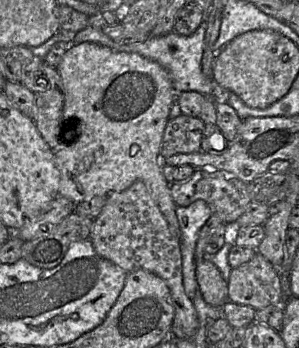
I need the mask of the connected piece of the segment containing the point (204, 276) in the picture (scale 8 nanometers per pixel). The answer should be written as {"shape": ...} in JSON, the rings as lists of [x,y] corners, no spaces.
{"shape":[[[209,259],[196,262],[196,280],[198,289],[207,304],[223,307],[228,301],[228,283]]]}

